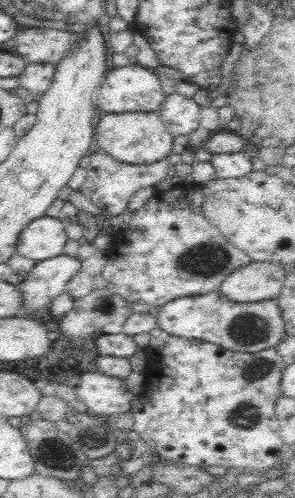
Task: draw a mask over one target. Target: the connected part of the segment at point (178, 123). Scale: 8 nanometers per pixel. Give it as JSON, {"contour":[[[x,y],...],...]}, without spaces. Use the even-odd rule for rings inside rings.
{"contour":[[[175,91],[165,96],[158,112],[168,132],[175,138],[189,135],[193,130],[199,128],[201,107],[193,99],[186,98]]]}

